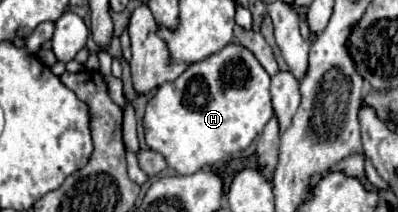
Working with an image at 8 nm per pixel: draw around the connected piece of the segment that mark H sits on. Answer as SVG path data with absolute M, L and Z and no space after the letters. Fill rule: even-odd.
M230 41L222 51L190 65L178 79L158 87L146 107L144 133L148 147L162 153L172 169L180 175L194 175L228 155L248 149L272 117L270 75L252 51ZM224 61L244 61L244 65L252 69L252 81L240 85L240 89L224 89L224 85L220 85L220 69L224 69Z

